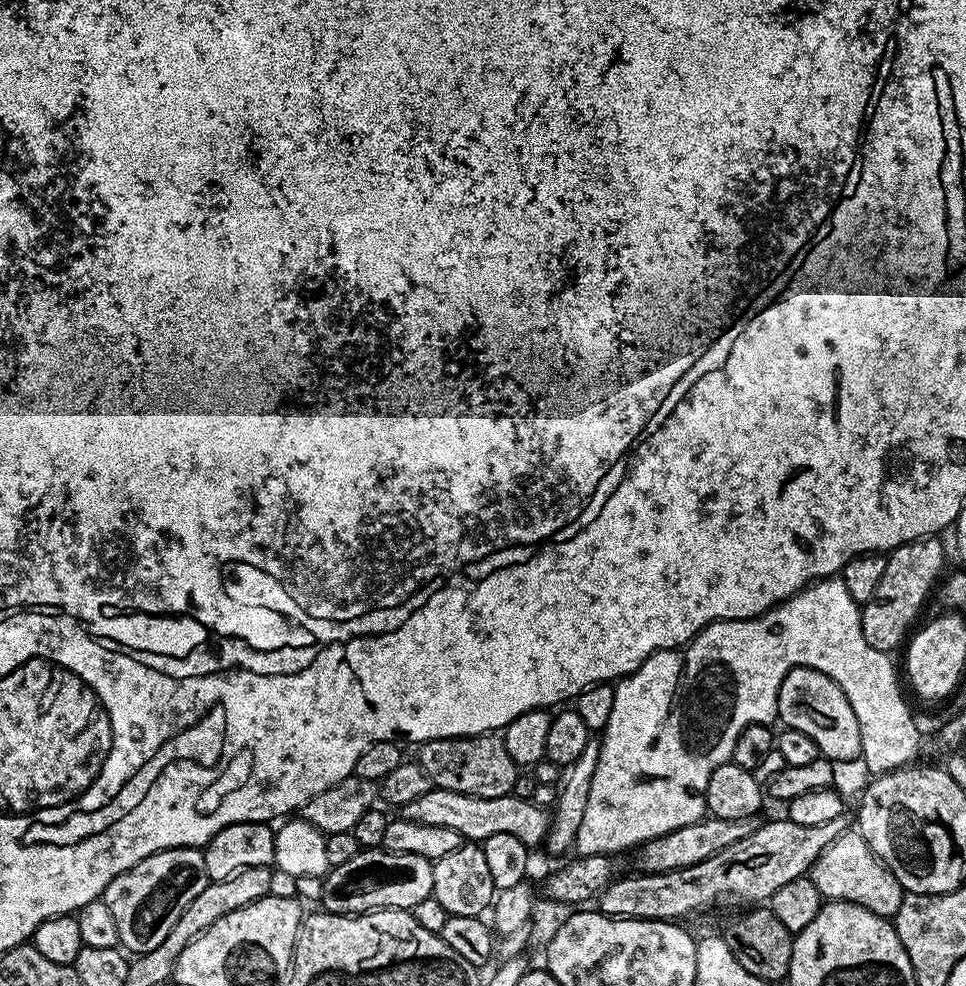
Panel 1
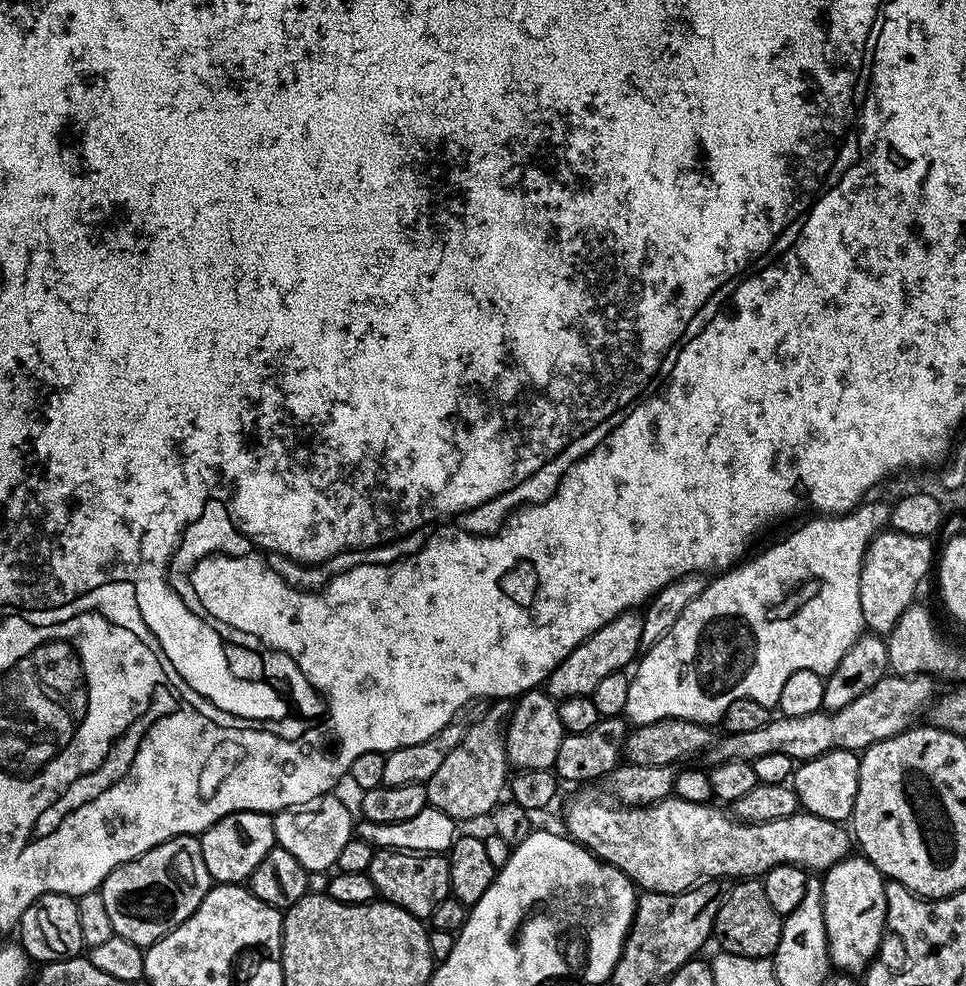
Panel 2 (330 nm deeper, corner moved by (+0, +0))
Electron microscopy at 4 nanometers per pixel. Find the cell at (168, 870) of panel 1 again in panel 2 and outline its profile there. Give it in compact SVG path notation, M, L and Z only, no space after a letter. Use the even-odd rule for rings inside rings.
M175 836L173 840L162 842L146 854L118 866L98 890L102 894L102 903L106 906L113 933L146 949L161 940L167 932L173 932L179 924L186 922L213 884L212 875L206 870L206 862L202 859L199 839L196 836Z

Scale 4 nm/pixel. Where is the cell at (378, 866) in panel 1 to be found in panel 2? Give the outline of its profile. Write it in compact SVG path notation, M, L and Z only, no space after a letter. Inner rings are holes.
M376 850L373 851L367 873L381 901L406 910L411 916L432 917L434 906L450 894L450 870L448 857L444 854Z

